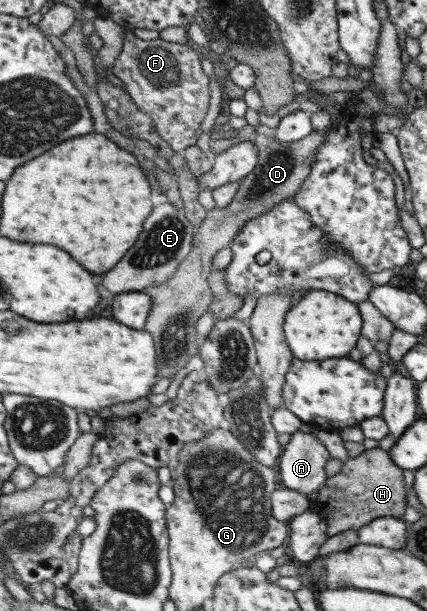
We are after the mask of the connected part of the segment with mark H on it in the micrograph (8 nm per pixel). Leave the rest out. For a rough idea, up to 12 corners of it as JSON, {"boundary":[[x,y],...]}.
{"boundary":[[380,446],[328,477],[330,537],[405,514],[404,470]]}

